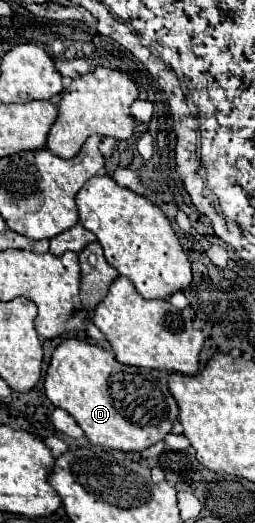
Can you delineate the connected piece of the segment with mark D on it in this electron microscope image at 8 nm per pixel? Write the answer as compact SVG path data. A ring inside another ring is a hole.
M63 339L63 343L55 347L45 373L45 393L55 407L65 409L77 421L93 445L117 451L143 451L155 445L171 431L177 419L177 403L173 401L163 377L157 377L153 369L123 365L115 361L111 351L79 339Z

